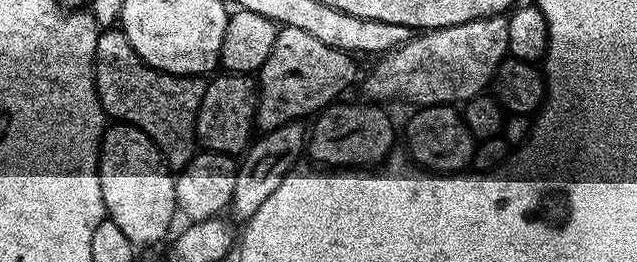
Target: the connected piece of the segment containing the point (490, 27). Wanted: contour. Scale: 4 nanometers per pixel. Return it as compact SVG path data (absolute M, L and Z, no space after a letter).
M508 16L481 17L478 21L459 23L442 29L430 29L418 32L400 48L395 48L380 58L381 61L365 77L365 93L370 102L410 101L413 107L443 105L446 103L464 103L473 97L482 96L496 78L497 69L506 60L509 51L507 39Z

